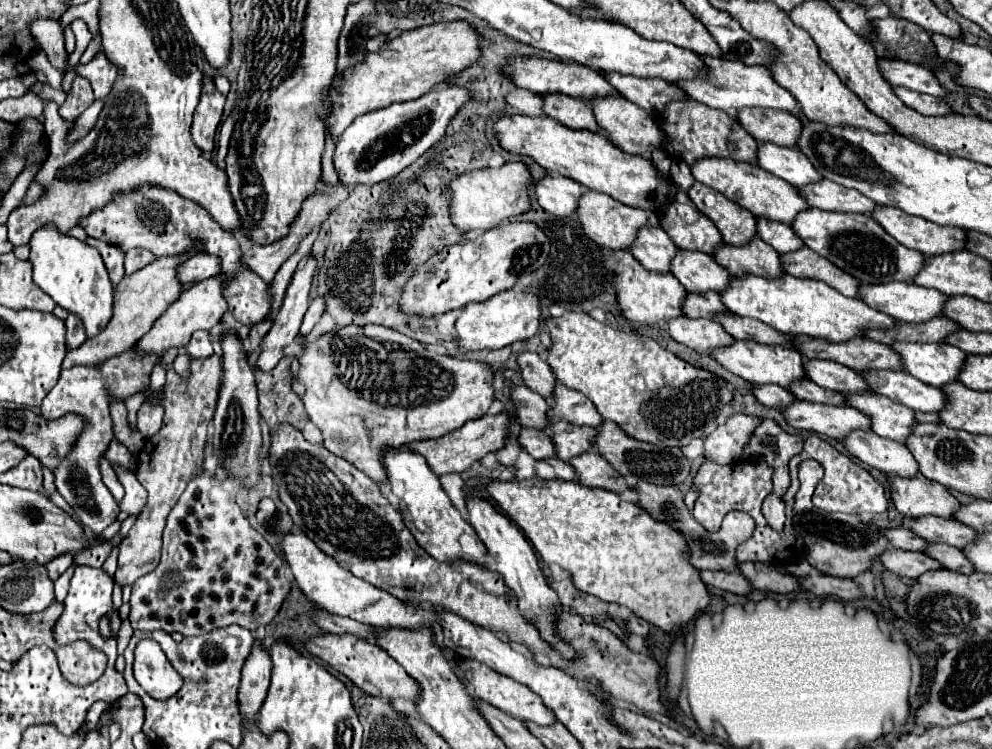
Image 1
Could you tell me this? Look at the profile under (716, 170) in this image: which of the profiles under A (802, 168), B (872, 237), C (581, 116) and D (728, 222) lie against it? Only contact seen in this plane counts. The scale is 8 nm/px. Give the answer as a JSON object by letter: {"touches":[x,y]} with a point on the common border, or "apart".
{"A":{"touches":[774,175]},"B":{"touches":[797,214]},"C":"apart","D":{"touches":[727,197]}}

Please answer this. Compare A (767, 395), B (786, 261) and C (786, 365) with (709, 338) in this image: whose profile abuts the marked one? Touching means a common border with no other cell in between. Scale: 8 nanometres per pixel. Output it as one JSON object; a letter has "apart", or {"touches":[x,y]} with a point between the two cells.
{"A":"apart","B":"apart","C":{"touches":[719,346]}}

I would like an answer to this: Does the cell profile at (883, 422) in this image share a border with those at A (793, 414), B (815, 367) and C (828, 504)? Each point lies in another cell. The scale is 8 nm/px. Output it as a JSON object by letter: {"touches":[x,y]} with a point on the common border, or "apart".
{"A":{"touches":[860,412]},"B":{"touches":[855,391]},"C":"apart"}

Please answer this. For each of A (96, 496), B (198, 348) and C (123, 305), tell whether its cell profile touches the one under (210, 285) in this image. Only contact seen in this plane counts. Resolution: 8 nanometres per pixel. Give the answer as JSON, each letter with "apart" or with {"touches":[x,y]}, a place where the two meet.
{"A":{"touches":[147,351]},"B":{"touches":[192,334]},"C":{"touches":[160,316]}}

